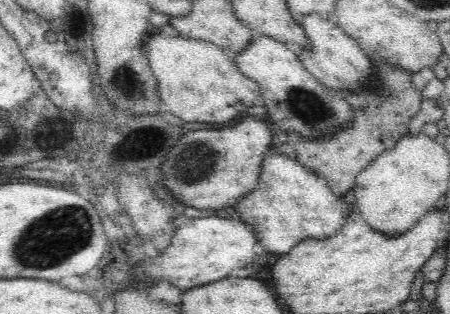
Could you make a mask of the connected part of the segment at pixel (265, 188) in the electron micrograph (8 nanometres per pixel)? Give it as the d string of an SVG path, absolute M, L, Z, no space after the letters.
M270 150L264 158L258 186L248 196L242 196L238 200L236 212L246 224L254 228L260 244L266 250L286 254L304 238L322 240L342 228L346 216L351 212L342 196L331 192L324 179L307 171L299 161Z

